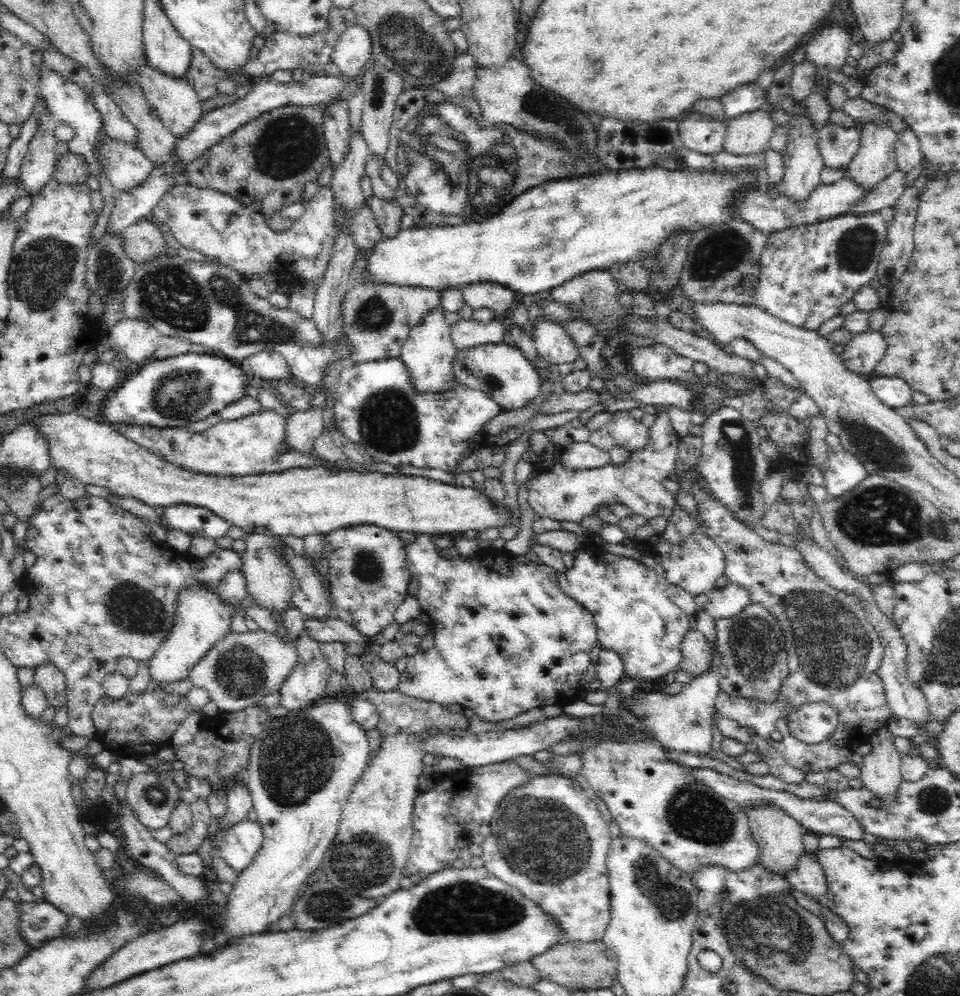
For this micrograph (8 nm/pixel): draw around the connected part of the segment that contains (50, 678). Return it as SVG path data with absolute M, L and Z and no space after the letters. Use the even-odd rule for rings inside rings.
M50 664L40 665L33 669L34 684L40 687L46 695L47 703L52 708L62 708L66 704L66 695L64 692L64 677L61 672Z

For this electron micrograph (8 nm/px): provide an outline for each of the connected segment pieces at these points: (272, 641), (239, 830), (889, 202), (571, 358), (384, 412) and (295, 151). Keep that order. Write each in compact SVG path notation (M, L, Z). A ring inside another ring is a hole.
M291 602L290 609L282 615L286 636L280 636L277 631L265 632L260 628L244 633L228 631L194 666L188 680L196 688L205 688L220 712L238 712L259 704L264 696L278 692L296 668L300 660L298 636L304 632L305 619Z
M244 820L224 834L213 828L211 835L213 833L213 848L238 874L250 866L264 842L264 833L258 821Z
M922 162L906 173L897 168L866 194L866 198L860 202L860 206L856 206L852 212L848 213L865 215L866 213L880 212L882 208L892 207L902 196L905 186L912 184L920 172L922 172Z
M540 317L530 328L537 354L550 364L574 363L580 358L578 349L558 322Z
M400 357L368 362L348 362L340 369L330 394L334 410L331 418L338 432L355 445L360 445L369 456L391 466L414 466L414 468L440 469L453 474L459 466L459 457L470 446L470 440L480 437L482 426L504 409L486 394L478 390L466 390L458 382L454 393L417 394L411 387L409 374Z
M286 105L266 111L252 118L244 126L236 128L232 134L220 139L219 143L206 149L186 168L186 180L189 184L202 189L216 190L235 198L246 206L269 219L278 210L302 202L302 192L308 182L314 182L322 174L329 162L328 141L326 141L326 110L321 106Z

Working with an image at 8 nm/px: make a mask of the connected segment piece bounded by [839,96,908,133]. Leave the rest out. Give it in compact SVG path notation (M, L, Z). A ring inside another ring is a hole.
M858 96L854 98L848 97L839 110L842 114L846 114L854 123L859 122L864 124L870 122L871 119L887 118L893 123L894 131L897 133L908 128L896 114L892 114L887 109L879 110L879 108L880 105L874 105L874 103L868 102Z

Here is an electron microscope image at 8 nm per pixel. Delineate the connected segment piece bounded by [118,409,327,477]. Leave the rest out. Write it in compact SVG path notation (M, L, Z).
M261 409L237 420L222 420L204 432L193 432L186 427L167 429L150 426L122 426L118 431L126 438L146 446L159 458L187 470L222 477L254 477L260 474L282 473L291 469L326 466L326 460L312 448L310 451L292 449L286 441L286 420L280 410Z

